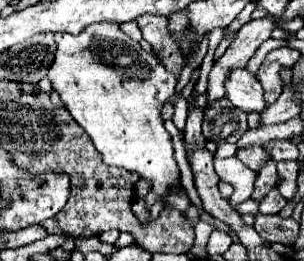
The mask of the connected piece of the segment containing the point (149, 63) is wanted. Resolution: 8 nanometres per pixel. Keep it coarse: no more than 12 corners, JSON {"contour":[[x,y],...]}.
{"contour":[[112,21],[56,33],[48,79],[104,163],[168,193],[180,75]]}

